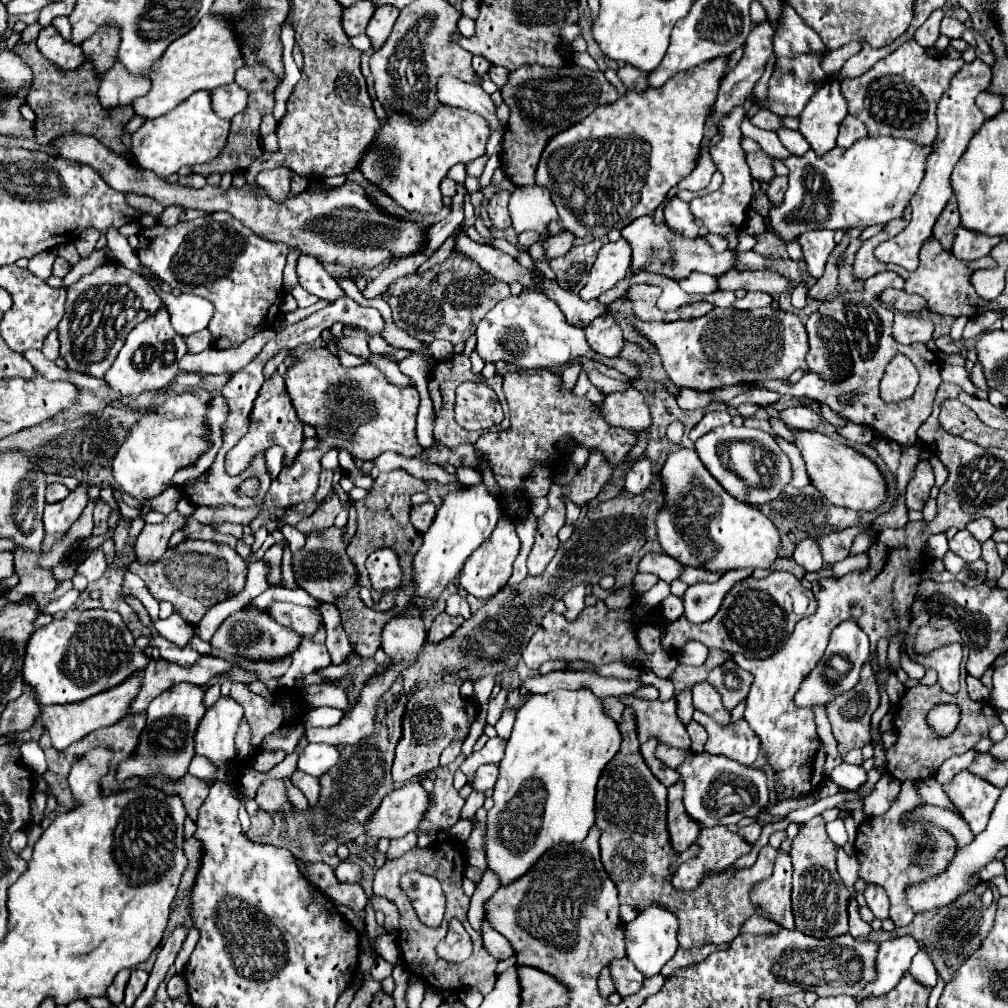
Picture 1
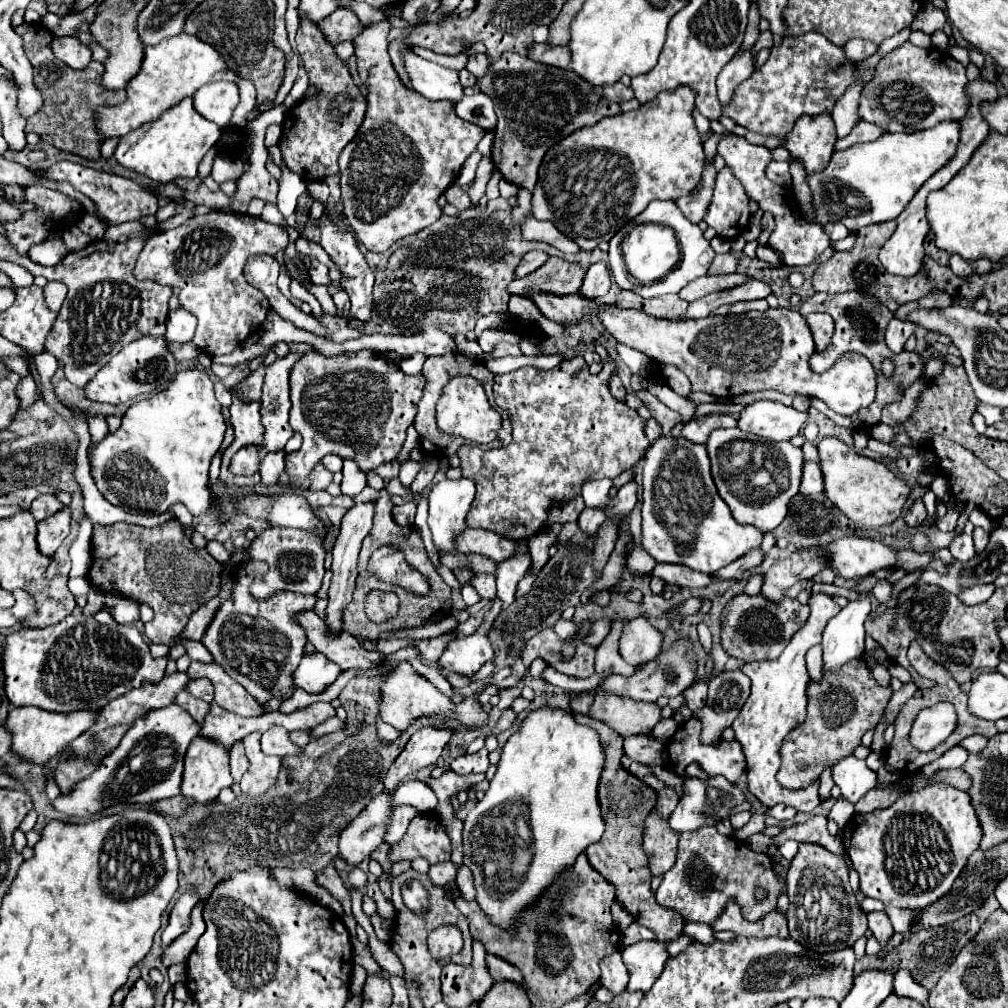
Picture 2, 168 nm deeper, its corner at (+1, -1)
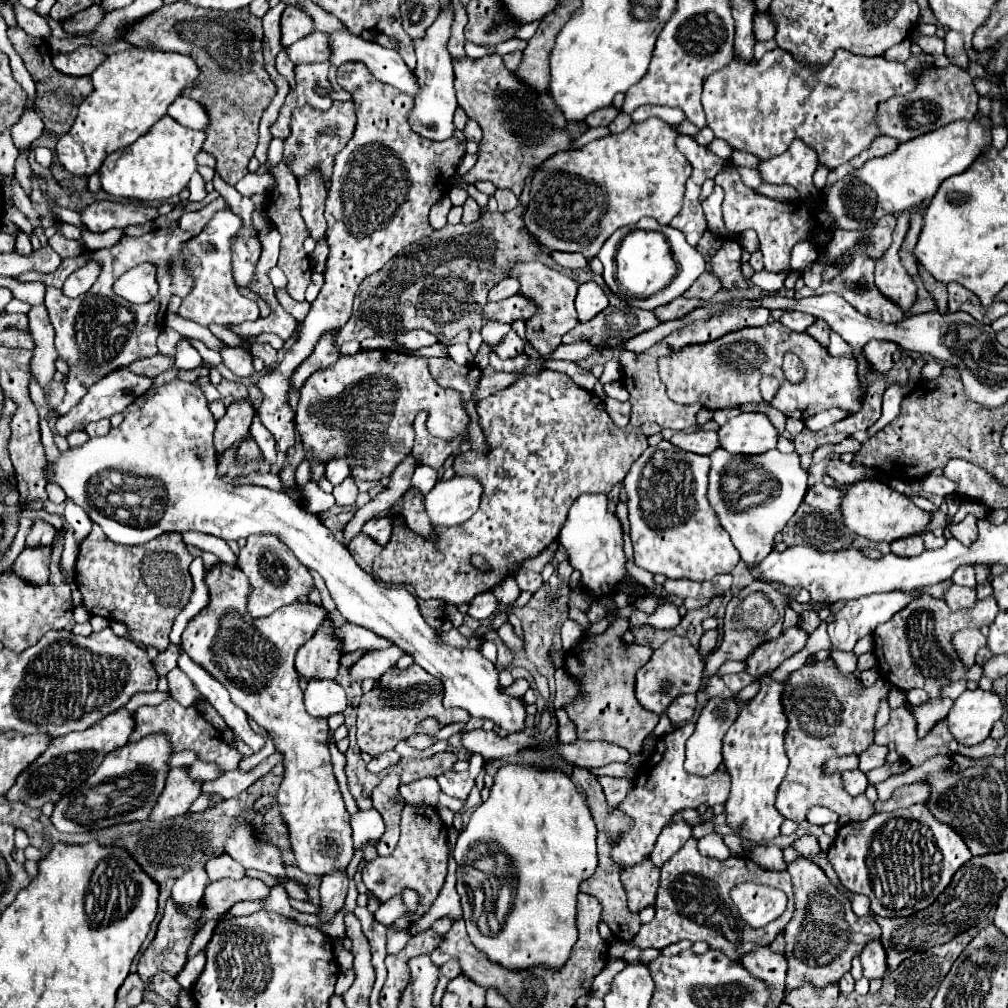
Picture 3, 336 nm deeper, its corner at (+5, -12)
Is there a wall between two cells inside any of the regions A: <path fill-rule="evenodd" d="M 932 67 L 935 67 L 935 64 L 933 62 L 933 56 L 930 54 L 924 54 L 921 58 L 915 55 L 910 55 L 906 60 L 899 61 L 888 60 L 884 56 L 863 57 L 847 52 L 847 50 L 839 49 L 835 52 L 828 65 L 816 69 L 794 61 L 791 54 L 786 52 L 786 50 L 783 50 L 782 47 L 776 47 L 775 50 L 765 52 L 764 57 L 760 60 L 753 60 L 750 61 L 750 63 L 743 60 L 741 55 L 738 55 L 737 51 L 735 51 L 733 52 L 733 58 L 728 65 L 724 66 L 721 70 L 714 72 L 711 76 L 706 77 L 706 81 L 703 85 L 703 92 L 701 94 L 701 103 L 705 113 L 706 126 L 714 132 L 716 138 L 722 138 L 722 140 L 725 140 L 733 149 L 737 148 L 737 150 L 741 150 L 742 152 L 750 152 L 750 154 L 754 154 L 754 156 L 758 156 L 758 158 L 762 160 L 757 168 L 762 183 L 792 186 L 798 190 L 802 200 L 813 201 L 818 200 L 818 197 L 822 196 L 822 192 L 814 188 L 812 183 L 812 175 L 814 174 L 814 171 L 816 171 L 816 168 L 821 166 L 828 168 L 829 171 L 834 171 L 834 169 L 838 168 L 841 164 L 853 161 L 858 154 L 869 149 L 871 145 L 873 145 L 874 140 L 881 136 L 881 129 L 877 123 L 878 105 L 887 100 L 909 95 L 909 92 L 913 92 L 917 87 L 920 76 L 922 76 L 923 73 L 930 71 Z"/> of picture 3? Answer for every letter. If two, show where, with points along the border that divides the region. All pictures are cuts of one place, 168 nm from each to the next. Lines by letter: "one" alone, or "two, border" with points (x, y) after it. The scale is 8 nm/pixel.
A: two, border (762, 161), (784, 152), (797, 138), (814, 151), (819, 165)

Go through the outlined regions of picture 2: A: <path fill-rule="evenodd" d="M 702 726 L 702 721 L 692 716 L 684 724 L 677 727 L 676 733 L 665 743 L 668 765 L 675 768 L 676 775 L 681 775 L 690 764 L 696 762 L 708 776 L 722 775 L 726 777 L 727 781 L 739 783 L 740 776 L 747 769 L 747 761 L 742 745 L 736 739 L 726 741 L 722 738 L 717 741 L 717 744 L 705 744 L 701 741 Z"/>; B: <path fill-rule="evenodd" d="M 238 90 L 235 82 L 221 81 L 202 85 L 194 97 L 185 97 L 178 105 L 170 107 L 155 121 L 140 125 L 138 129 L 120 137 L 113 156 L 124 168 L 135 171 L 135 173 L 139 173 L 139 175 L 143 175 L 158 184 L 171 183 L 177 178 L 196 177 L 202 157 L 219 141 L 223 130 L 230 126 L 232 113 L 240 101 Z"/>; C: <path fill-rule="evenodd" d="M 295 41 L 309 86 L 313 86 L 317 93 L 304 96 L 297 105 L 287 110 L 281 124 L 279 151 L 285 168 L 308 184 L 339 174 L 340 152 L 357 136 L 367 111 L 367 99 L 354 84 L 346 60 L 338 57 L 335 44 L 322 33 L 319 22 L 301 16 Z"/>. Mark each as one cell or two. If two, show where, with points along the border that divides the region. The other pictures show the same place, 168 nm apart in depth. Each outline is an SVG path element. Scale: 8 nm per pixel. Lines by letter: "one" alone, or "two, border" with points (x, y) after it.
A: one
B: two, border (194, 97), (192, 99), (193, 106), (204, 117), (215, 122), (223, 129)
C: one

